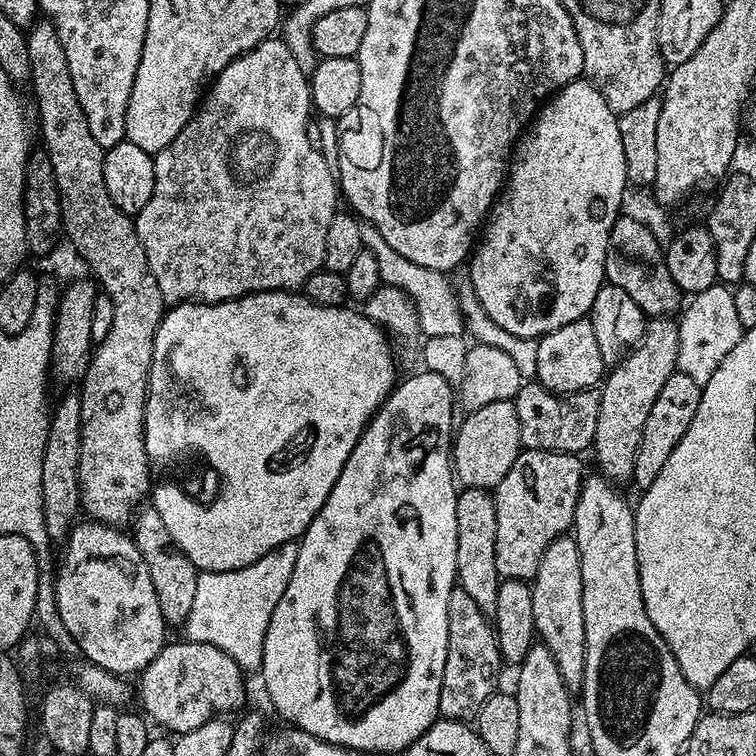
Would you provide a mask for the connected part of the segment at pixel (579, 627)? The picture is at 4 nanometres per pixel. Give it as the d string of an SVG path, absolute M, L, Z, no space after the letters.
M575 535L559 536L550 542L550 546L546 546L542 562L530 583L537 637L548 647L550 654L554 654L554 662L558 662L558 674L562 674L562 682L566 682L568 689L583 689L586 626L582 618L582 558L578 554Z

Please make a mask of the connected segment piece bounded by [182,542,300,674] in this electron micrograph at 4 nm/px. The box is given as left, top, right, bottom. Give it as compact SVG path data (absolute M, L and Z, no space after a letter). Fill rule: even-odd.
M296 542L283 544L270 550L270 554L258 558L258 562L242 566L242 570L200 572L194 602L182 626L183 635L206 646L218 646L222 654L230 654L230 658L238 662L243 673L259 673L266 626L270 626L274 606L278 606L282 593L290 583L290 574L294 574L299 549L300 545Z

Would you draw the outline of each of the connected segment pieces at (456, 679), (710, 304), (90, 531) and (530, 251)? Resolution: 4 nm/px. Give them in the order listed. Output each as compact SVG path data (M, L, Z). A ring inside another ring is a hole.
M459 586L450 590L450 602L446 602L446 630L446 670L442 674L440 716L446 720L468 722L476 717L482 702L498 688L496 675L502 669L502 661L496 630L490 617L478 610L478 602Z
M717 282L706 290L695 293L689 299L692 301L689 304L687 301L686 307L679 313L676 370L694 378L694 382L698 382L701 386L710 382L714 370L722 366L722 358L726 358L726 354L730 354L730 350L738 346L741 336L746 331L742 322L738 322L738 313L734 307L732 294L733 289L729 285Z
M84 518L72 525L63 548L64 557L61 560L59 557L58 567L54 572L56 601L62 626L70 630L79 655L84 655L83 659L87 663L97 664L108 672L115 672L125 678L131 677L131 672L143 672L165 646L166 625L162 610L158 610L158 594L154 594L150 570L146 570L146 562L142 554L138 554L131 535L111 524L101 524L98 520Z
M584 78L574 79L565 88L553 92L544 101L528 127L524 129L520 139L516 141L504 186L482 225L482 235L467 265L469 268L466 276L474 286L474 294L478 302L482 302L482 310L486 310L486 314L490 314L490 318L494 318L494 322L498 322L498 326L502 326L502 330L506 330L508 334L518 334L520 338L531 340L550 334L550 330L558 330L558 326L566 326L566 322L585 319L591 313L594 298L598 298L598 290L606 283L604 278L606 242L610 242L610 230L617 216L621 215L620 203L624 200L624 188L628 187L626 154L622 150L620 121L617 113L613 112L612 107L606 102L606 98L602 98L598 89Z

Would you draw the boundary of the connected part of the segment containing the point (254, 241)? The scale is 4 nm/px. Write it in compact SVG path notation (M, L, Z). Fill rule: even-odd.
M269 38L239 56L234 62L230 62L230 66L219 72L211 81L192 121L182 129L178 138L174 138L174 142L170 142L170 146L155 153L154 194L150 194L150 202L142 206L142 210L134 219L142 250L146 250L150 270L158 282L158 290L162 290L165 305L185 302L217 304L236 300L239 296L248 296L251 292L300 290L303 289L306 278L310 278L310 274L324 267L326 229L330 226L330 218L334 218L338 211L338 180L327 166L324 155L320 150L311 147L309 139L306 138L306 124L313 112L309 73L304 72L302 66L298 66L298 62L294 62L294 54L290 54L283 39Z

